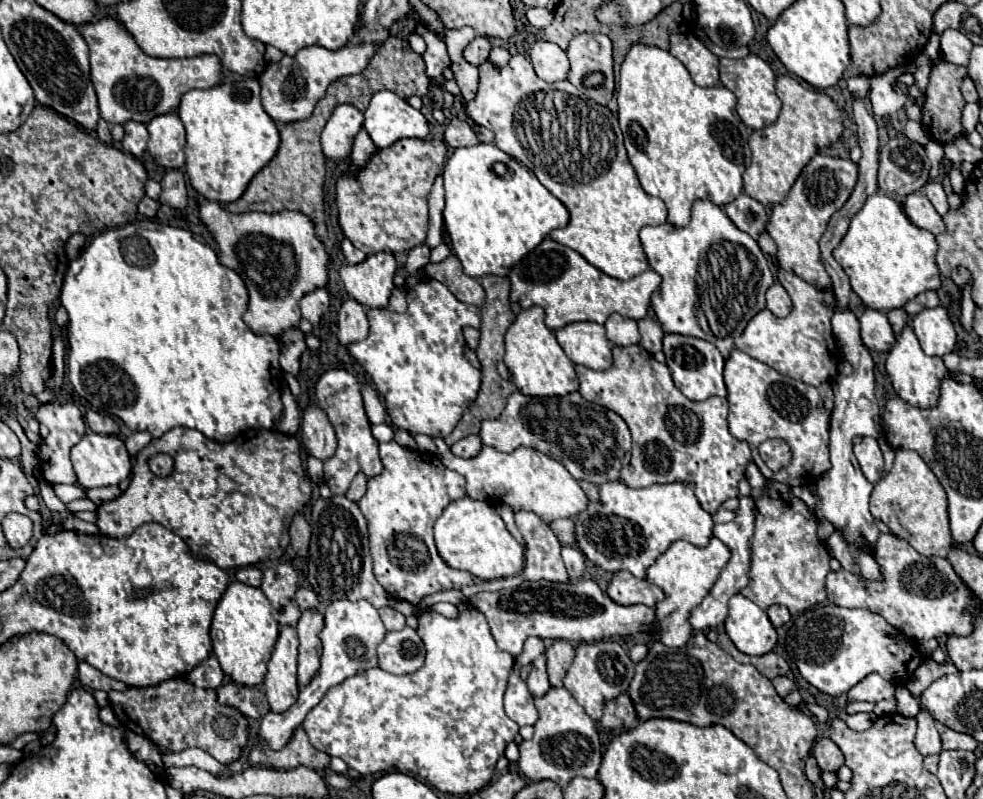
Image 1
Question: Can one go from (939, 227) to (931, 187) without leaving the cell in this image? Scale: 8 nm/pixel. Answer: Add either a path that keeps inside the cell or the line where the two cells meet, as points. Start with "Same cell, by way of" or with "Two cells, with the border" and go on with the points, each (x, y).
Two cells, with the border (922, 192), (931, 201), (937, 213), (942, 216)

